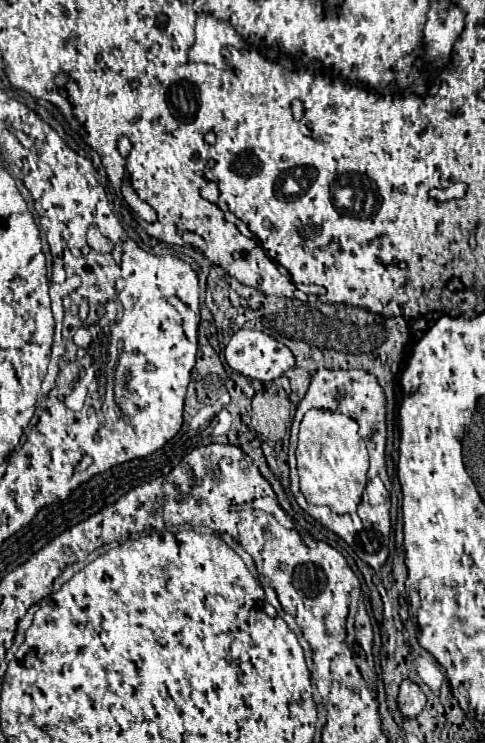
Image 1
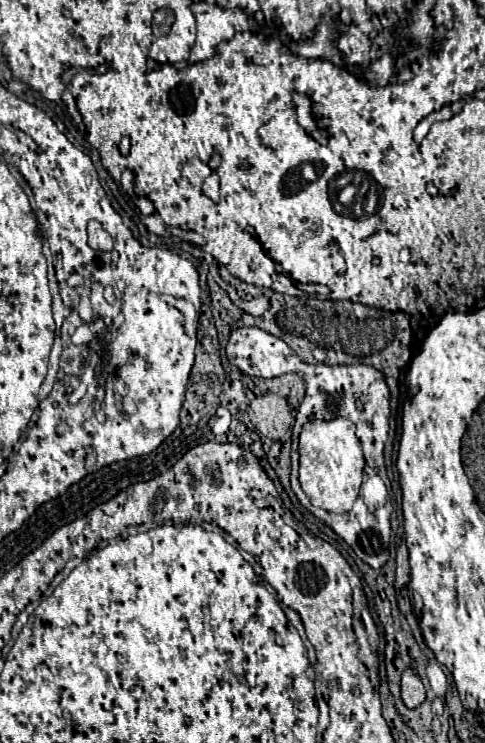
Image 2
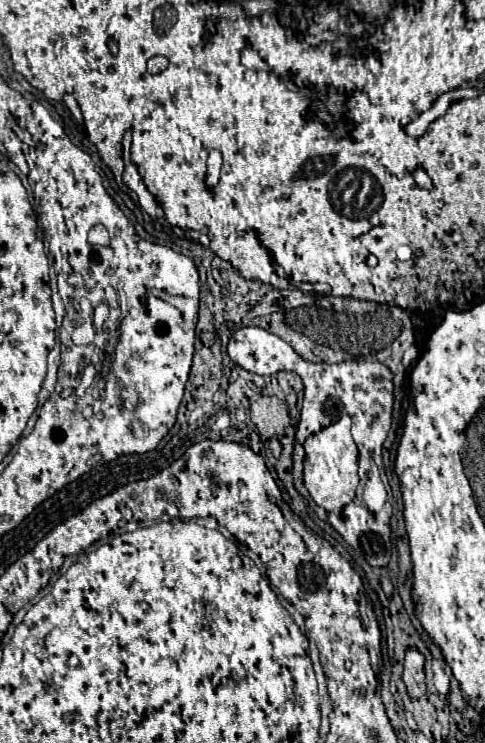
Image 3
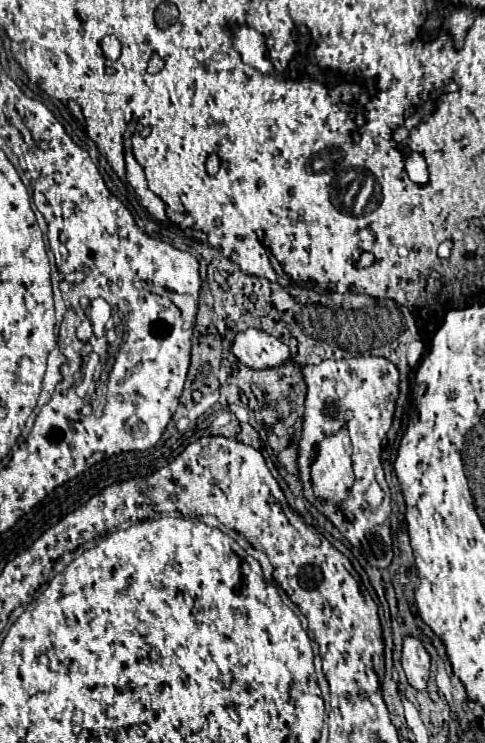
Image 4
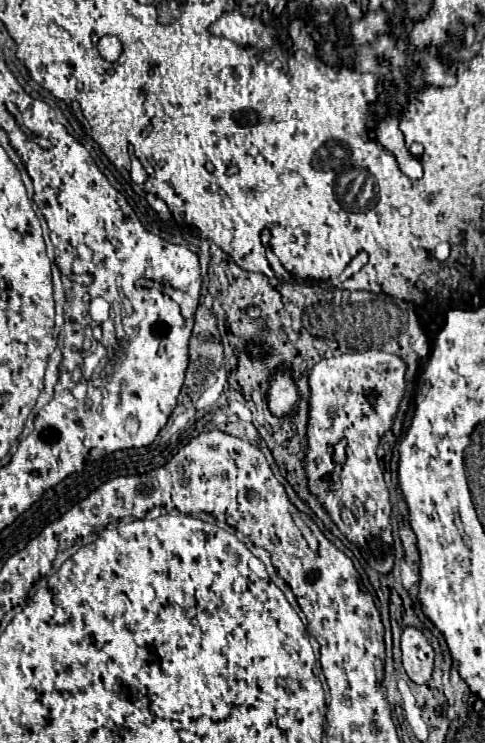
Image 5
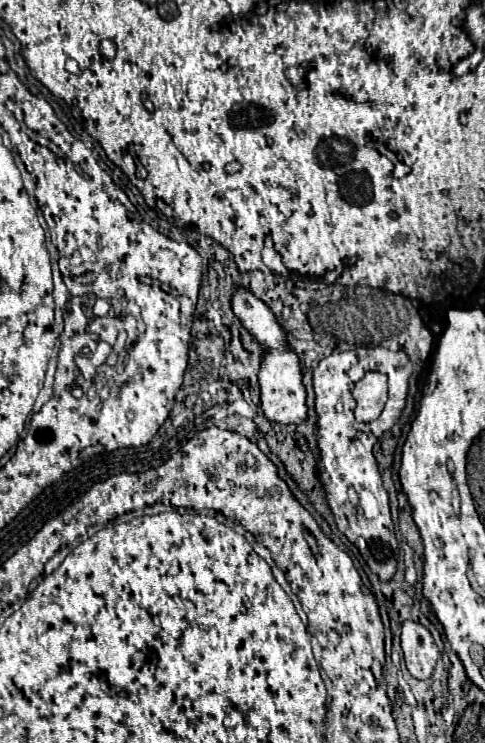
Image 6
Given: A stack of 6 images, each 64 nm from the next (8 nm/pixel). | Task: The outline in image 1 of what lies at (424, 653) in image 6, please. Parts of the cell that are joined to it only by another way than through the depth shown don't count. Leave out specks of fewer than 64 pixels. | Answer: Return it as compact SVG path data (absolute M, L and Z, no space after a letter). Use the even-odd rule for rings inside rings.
M404 680L400 684L400 694L398 694L398 708L402 716L408 720L416 718L422 712L424 704L426 704L426 696L422 694L420 686L410 680Z

